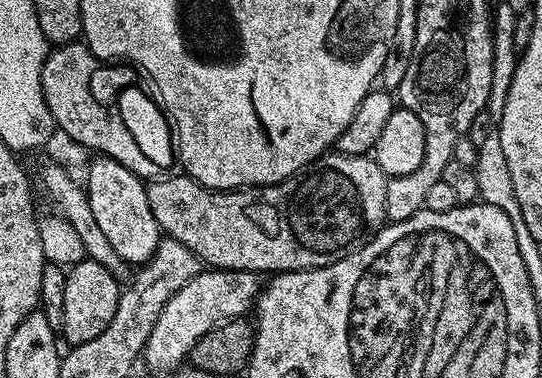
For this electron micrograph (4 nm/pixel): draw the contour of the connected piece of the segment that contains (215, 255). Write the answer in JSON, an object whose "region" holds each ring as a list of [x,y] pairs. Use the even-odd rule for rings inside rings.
{"region":[[[326,153],[313,163],[309,163],[302,171],[295,172],[289,179],[278,183],[272,183],[266,187],[242,187],[235,191],[216,191],[210,187],[204,187],[199,181],[195,181],[187,174],[169,175],[158,177],[146,186],[147,201],[151,205],[151,213],[155,213],[155,221],[161,226],[162,232],[168,238],[179,241],[195,253],[202,264],[213,269],[223,271],[255,271],[258,273],[280,273],[282,271],[309,271],[312,267],[326,267],[351,253],[355,253],[362,245],[368,243],[370,238],[386,226],[385,202],[387,201],[387,176],[383,169],[369,155],[343,155],[340,153]]]}

